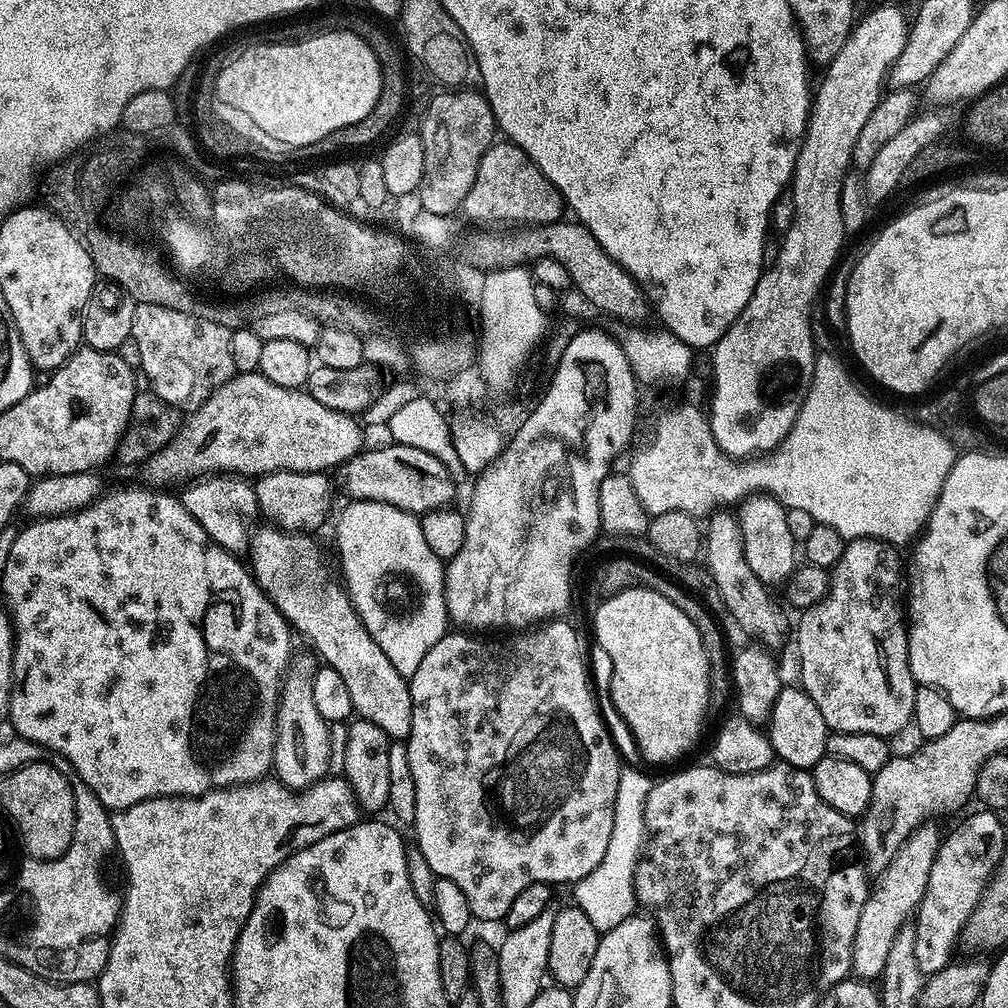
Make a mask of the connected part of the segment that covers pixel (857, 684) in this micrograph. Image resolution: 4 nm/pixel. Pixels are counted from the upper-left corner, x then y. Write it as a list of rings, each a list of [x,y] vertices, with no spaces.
[[[864,536],[861,540],[849,540],[845,543],[844,553],[842,554],[842,558],[838,558],[838,562],[834,565],[833,568],[830,569],[830,590],[826,594],[826,598],[822,598],[822,602],[818,602],[814,606],[810,606],[809,608],[803,609],[799,613],[800,621],[796,624],[796,652],[800,655],[800,680],[798,680],[799,687],[804,689],[804,693],[810,697],[810,699],[814,702],[814,706],[818,706],[818,710],[822,710],[822,718],[826,718],[826,726],[832,732],[861,732],[862,734],[878,734],[879,736],[883,736],[885,738],[893,738],[892,736],[896,736],[900,731],[903,730],[904,727],[909,727],[912,724],[912,715],[914,714],[914,694],[917,690],[917,682],[916,679],[912,676],[912,671],[910,670],[910,662],[908,661],[908,626],[906,623],[906,572],[902,567],[902,560],[900,564],[900,556],[895,547],[893,545],[887,544],[884,540],[872,540],[869,536]]]

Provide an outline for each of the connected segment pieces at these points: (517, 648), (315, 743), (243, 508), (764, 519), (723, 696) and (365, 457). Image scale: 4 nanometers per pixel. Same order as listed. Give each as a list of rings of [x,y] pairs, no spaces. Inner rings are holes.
[[[553,618],[527,630],[505,635],[508,636],[505,640],[483,640],[480,637],[483,635],[480,634],[465,634],[460,630],[456,630],[456,633],[454,633],[455,631],[453,631],[451,634],[445,634],[438,642],[434,642],[434,646],[430,646],[426,658],[422,658],[418,670],[414,670],[414,674],[408,680],[408,689],[412,699],[412,725],[406,743],[408,745],[408,757],[410,758],[410,774],[414,774],[414,791],[418,801],[414,825],[414,831],[416,831],[414,844],[415,847],[419,848],[422,858],[426,858],[430,870],[434,870],[437,878],[456,883],[461,888],[462,894],[466,894],[466,902],[470,902],[470,910],[477,921],[503,921],[506,910],[510,910],[510,902],[514,902],[514,898],[518,898],[518,894],[522,894],[522,890],[526,890],[526,886],[531,884],[551,884],[553,886],[568,884],[568,886],[572,886],[575,885],[577,880],[586,878],[586,874],[590,874],[590,870],[594,870],[594,866],[598,866],[598,862],[602,862],[602,858],[606,854],[606,846],[610,842],[610,830],[614,830],[614,798],[618,796],[618,778],[620,777],[622,761],[620,761],[619,754],[616,753],[616,744],[612,741],[612,736],[608,733],[608,728],[604,725],[599,710],[596,709],[596,700],[592,697],[591,686],[588,685],[588,668],[584,665],[584,652],[580,649],[580,636],[566,621],[567,619],[564,618]]]
[[[311,679],[285,683],[281,689],[280,706],[276,715],[276,749],[274,750],[275,779],[289,790],[305,790],[329,775],[332,744],[328,741],[329,721],[318,714],[314,703]]]
[[[208,474],[189,483],[185,488],[188,489],[179,493],[178,499],[186,506],[188,513],[200,523],[202,530],[206,530],[206,534],[210,534],[210,538],[227,552],[243,553],[250,543],[250,533],[254,528],[252,519],[258,516],[255,487],[243,476]]]
[[[753,494],[743,501],[738,508],[738,519],[741,526],[742,542],[745,556],[751,570],[764,585],[783,585],[798,567],[798,542],[790,534],[788,509],[778,503],[773,496]]]
[[[631,555],[612,556],[609,560],[604,560],[592,572],[592,588],[600,595],[600,598],[617,596],[631,588],[652,588],[662,598],[670,598],[682,614],[686,614],[694,622],[698,634],[702,638],[702,646],[706,650],[708,659],[708,711],[709,717],[716,716],[727,704],[730,704],[730,660],[724,657],[724,636],[720,633],[720,628],[716,625],[716,620],[691,596],[688,592],[683,592],[672,580],[667,580],[660,572],[655,572],[651,568],[651,563],[643,559],[633,558]]]
[[[388,442],[385,448],[357,452],[343,465],[343,472],[344,488],[352,500],[377,500],[413,514],[433,512],[436,508],[447,509],[452,504],[452,495],[458,492],[446,472],[446,466],[433,454],[395,442]]]

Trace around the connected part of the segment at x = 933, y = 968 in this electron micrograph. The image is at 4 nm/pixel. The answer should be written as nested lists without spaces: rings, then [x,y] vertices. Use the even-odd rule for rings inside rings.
[[[992,810],[980,811],[984,812],[970,813],[949,836],[947,833],[941,839],[934,866],[930,866],[930,882],[926,882],[920,906],[914,913],[914,950],[920,969],[926,974],[942,970],[953,959],[952,951],[956,943],[961,943],[964,927],[984,896],[1006,851],[1004,824],[999,820],[1001,817]]]

